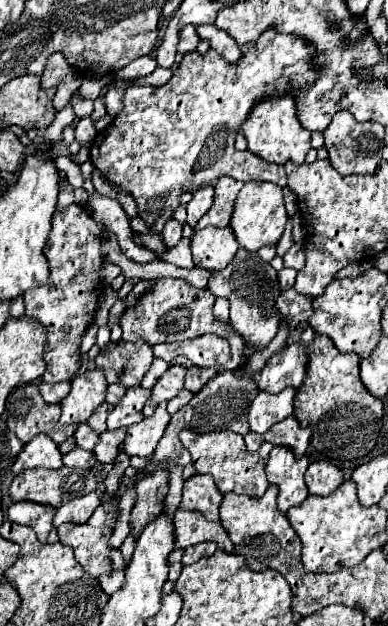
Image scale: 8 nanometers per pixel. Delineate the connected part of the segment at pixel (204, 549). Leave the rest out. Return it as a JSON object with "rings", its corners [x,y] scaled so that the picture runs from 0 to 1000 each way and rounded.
{"rings":[[[526,866],[526,869],[510,869],[510,872],[490,872],[490,875],[474,879],[469,901],[500,901],[500,898],[510,898],[526,888],[552,885],[552,879],[557,879],[552,866]]]}

